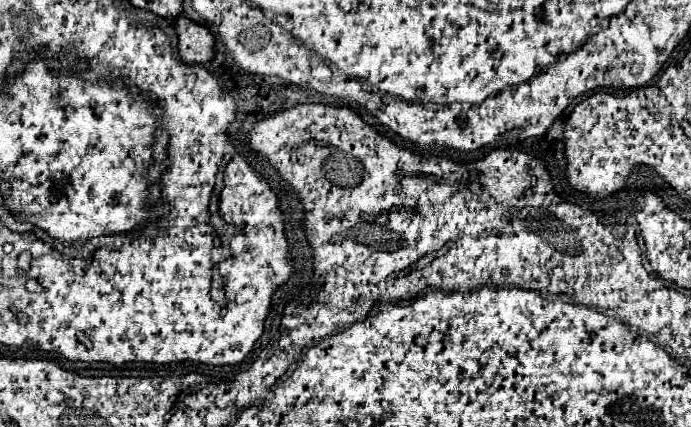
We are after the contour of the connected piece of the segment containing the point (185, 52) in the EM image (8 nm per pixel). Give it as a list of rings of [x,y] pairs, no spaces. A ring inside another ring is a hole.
[[[179,15],[175,19],[175,31],[179,39],[179,57],[185,63],[207,63],[213,59],[213,35],[203,25]]]

